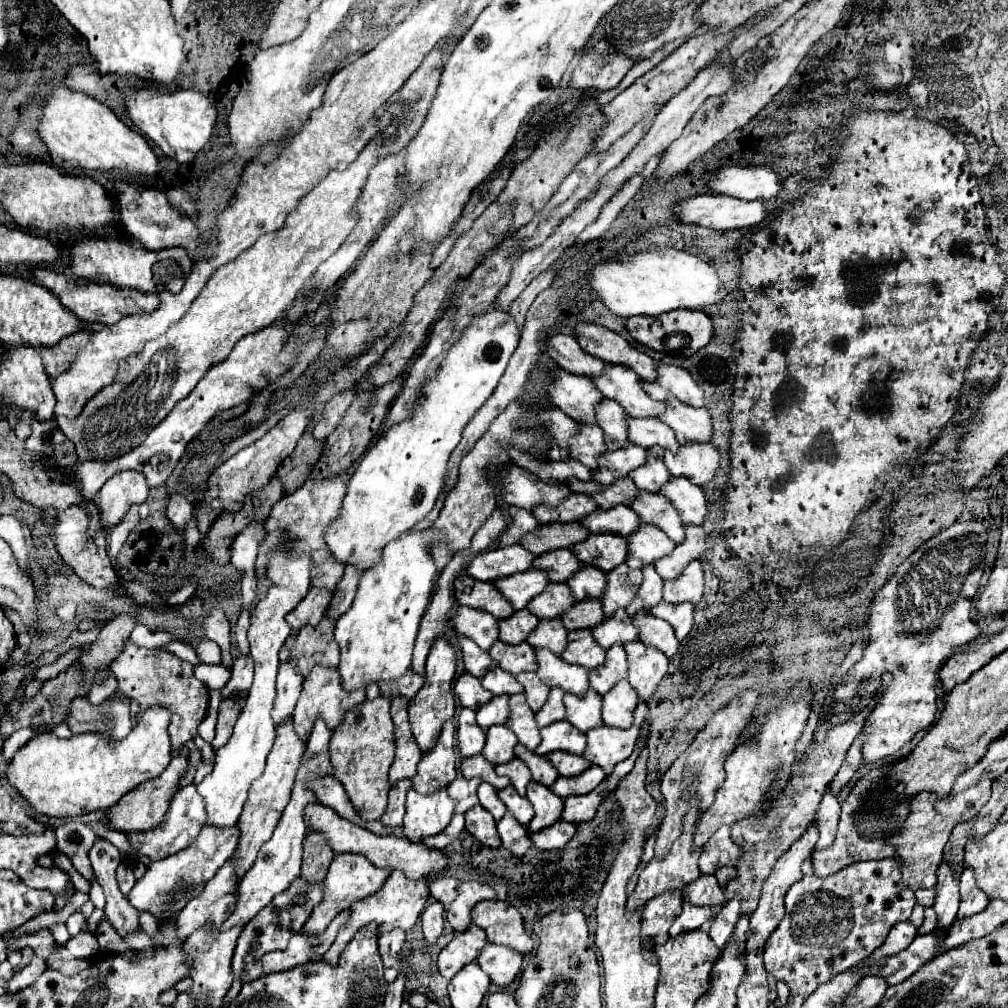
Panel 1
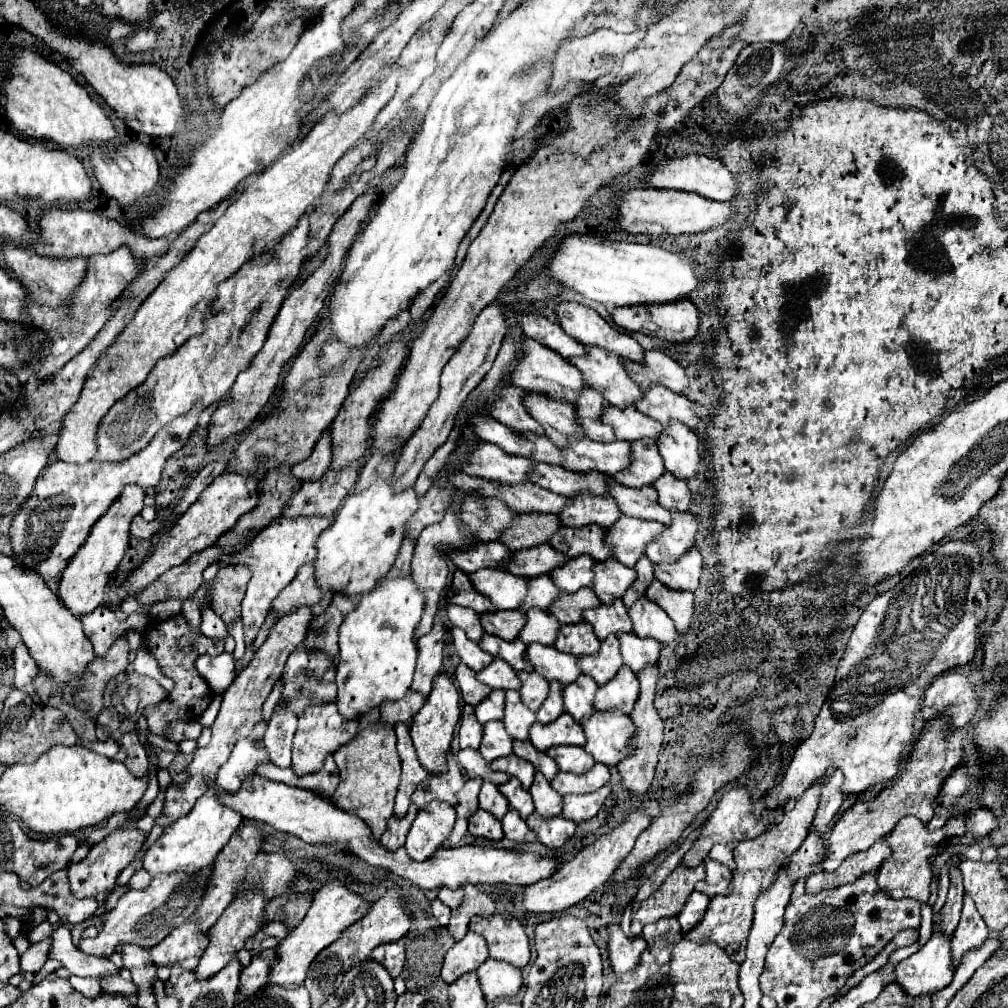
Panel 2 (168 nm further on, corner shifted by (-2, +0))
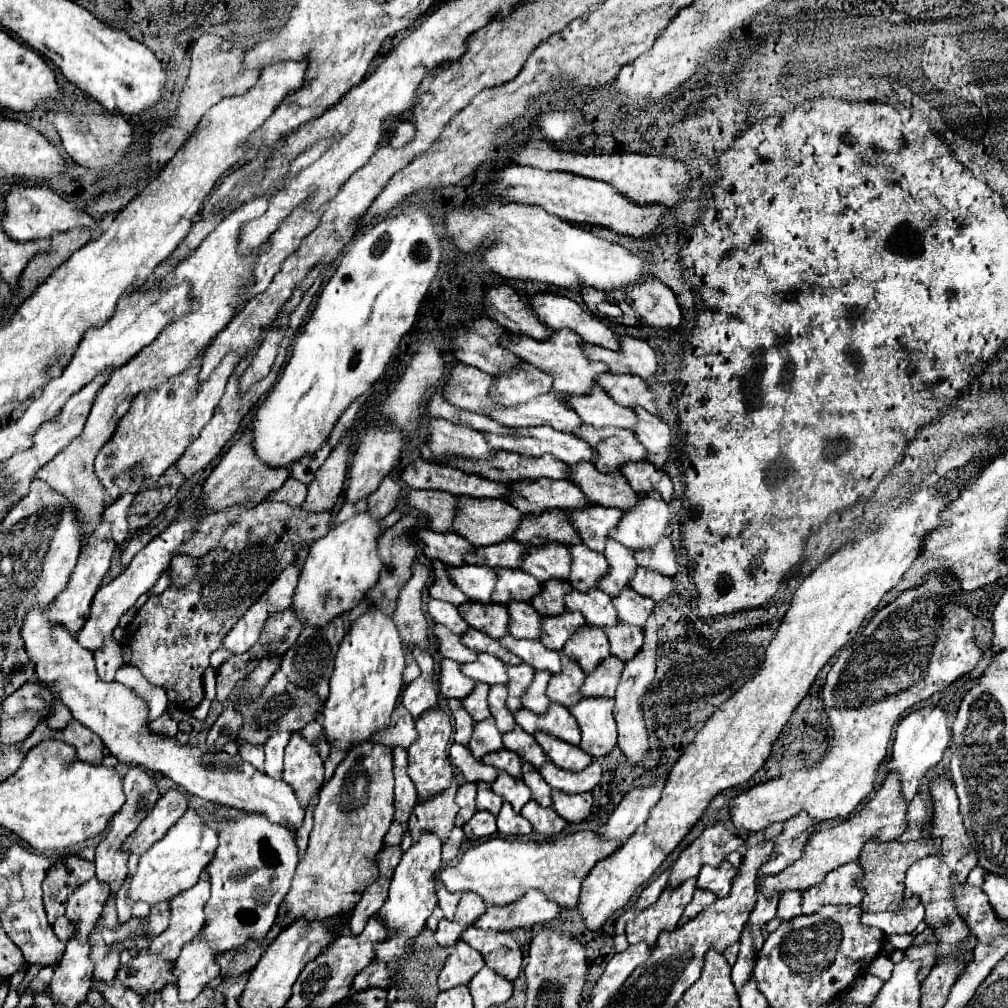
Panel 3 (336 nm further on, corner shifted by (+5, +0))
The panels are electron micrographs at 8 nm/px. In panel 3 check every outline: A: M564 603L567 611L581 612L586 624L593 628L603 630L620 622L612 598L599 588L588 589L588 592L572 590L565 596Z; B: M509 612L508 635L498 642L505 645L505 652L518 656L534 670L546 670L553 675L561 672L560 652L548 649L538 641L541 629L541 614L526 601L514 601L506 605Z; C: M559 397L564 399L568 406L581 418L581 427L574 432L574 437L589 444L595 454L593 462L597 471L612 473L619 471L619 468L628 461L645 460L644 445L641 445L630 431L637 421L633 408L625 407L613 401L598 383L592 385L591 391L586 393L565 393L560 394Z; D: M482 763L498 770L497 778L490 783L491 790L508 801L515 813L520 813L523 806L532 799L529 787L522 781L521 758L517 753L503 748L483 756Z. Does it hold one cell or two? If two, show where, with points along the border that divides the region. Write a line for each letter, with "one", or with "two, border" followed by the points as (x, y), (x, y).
A: one
B: two, border (508, 634), (517, 638), (537, 640)
C: two, border (582, 424), (586, 423), (597, 427), (616, 426), (629, 430)
D: two, border (498, 770), (504, 770), (515, 778), (521, 779)

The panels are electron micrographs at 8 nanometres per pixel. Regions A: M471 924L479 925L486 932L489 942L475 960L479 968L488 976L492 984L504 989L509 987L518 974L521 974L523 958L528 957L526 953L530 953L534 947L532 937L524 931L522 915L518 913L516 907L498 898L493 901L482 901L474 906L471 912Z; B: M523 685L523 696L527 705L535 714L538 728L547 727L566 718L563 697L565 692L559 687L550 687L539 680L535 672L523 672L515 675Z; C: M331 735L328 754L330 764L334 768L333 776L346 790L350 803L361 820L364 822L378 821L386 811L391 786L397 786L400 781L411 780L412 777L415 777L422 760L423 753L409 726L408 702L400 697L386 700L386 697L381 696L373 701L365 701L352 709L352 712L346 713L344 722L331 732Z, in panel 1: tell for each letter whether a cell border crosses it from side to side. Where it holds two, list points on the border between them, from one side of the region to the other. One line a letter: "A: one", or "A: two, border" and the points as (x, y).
A: two, border (489, 944), (495, 943), (512, 948), (524, 956)
B: two, border (550, 687), (546, 699), (535, 714)
C: two, border (391, 700), (389, 712), (394, 733), (394, 756), (388, 769), (388, 782), (390, 786)

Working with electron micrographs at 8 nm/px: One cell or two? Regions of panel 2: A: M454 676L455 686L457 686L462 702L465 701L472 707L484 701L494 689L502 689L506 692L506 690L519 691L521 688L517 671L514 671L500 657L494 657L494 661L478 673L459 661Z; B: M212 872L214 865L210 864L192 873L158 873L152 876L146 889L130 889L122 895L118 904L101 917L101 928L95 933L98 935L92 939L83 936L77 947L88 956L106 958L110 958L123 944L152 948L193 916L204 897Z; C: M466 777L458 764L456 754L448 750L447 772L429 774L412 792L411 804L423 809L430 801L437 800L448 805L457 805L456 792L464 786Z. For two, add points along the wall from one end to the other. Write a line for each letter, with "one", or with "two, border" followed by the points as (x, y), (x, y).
A: two, border (476, 673), (475, 676), (478, 680), (493, 689)
B: one
C: one

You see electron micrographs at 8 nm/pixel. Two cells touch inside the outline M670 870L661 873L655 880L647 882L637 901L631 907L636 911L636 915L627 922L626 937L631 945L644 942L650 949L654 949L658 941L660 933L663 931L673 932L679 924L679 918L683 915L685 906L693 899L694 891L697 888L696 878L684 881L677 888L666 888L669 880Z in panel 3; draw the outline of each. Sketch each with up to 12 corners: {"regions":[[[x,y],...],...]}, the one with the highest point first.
{"regions":[[[670,870],[647,882],[631,907],[636,914],[657,902]],[[696,878],[665,888],[657,902],[627,922],[631,945],[654,949],[673,932],[693,899]]]}

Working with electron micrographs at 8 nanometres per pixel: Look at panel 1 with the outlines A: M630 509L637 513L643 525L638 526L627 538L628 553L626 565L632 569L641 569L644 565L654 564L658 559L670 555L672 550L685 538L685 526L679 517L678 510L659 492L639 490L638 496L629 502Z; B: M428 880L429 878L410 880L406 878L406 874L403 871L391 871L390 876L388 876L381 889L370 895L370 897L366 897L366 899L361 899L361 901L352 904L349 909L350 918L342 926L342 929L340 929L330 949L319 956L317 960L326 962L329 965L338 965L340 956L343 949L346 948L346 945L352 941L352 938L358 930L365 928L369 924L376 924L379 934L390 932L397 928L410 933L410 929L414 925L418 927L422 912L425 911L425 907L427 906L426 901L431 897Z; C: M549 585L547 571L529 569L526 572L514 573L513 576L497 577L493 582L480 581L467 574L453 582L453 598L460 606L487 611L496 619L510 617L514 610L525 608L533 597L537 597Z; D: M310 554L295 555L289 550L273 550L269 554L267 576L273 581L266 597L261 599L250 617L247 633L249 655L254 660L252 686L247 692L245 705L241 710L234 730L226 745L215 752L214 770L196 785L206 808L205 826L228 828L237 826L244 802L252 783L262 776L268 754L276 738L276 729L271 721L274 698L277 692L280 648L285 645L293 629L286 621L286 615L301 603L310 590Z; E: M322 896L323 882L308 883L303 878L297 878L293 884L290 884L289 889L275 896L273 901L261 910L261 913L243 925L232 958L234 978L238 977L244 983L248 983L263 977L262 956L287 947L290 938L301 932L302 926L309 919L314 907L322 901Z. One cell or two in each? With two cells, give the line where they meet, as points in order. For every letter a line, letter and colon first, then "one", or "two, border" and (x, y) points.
A: two, border (643, 523), (655, 524), (676, 544)
B: one
C: two, border (493, 582), (499, 593), (515, 609)
D: one
E: one

